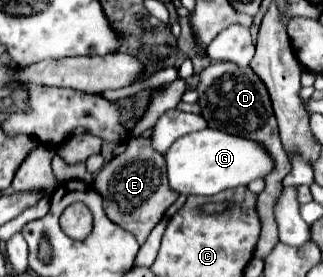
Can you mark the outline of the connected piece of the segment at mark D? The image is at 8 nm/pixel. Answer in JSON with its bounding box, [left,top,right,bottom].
[198,63,290,259]

